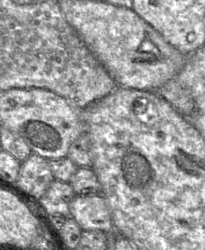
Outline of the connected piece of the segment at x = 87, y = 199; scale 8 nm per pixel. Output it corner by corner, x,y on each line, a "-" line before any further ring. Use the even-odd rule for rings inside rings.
101,194
76,195
70,203
70,217
84,230
114,230
110,210

